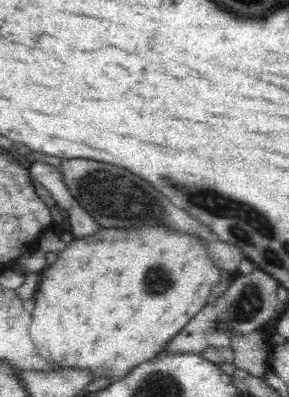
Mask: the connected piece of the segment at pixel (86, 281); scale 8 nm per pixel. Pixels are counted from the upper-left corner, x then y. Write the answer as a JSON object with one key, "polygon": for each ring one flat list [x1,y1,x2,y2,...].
{"polygon":[[117,228,101,229,99,233,77,238,67,244,64,250,57,253,57,261,51,266,46,266,41,271,41,282,38,284,34,297,34,309,32,312,32,321,30,322,30,335,32,341,37,347,38,353,46,360,48,364,57,363,61,368,75,368,79,371,87,371,97,379,122,378,135,368,137,364,151,360,161,352,170,340,185,328,185,325,205,306,209,298,213,285,218,283,221,268,214,265,213,259,206,251,206,241,191,236,181,234,173,228,129,228,129,230,117,230]]}

